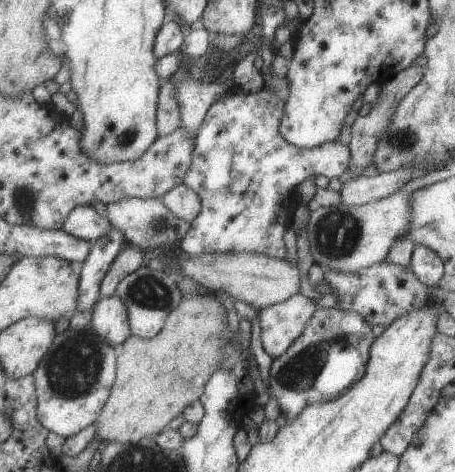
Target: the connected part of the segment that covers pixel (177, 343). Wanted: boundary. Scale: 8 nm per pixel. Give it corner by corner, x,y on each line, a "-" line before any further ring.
201,287
201,293
188,295
187,298
181,298
179,300
179,304
167,314
167,318
165,318
165,322
161,327
161,330
148,339
142,339
136,337
135,335
129,335
119,346
114,348
115,354
117,358
115,360
115,380
113,382
113,386
111,386
111,390
108,394
107,400
105,404
102,406
101,414
99,414
99,418
97,422
94,424
95,432
99,436
99,439
105,440
105,442
119,442
121,444
129,444
135,443
137,440
141,440
141,438
149,438
151,436
155,436
158,432
161,432
167,424
169,424
170,420
173,420
176,416
179,416
183,409
188,404
191,404
193,401
197,401
203,392
205,383
209,380
211,374
213,374
214,370
218,369
219,364
221,364
222,354
221,352
221,344
223,344
223,336
225,336
225,329
227,326
227,312
223,305
219,302
219,295
217,292
210,291
205,287

